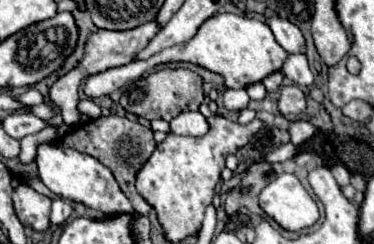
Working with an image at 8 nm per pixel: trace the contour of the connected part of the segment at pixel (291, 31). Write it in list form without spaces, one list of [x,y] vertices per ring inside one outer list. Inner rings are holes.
[[[269,16],[265,18],[265,24],[273,30],[277,42],[291,54],[297,54],[297,52],[305,52],[305,38],[301,34],[301,30],[291,24],[289,20],[285,18],[279,18],[279,16]]]

